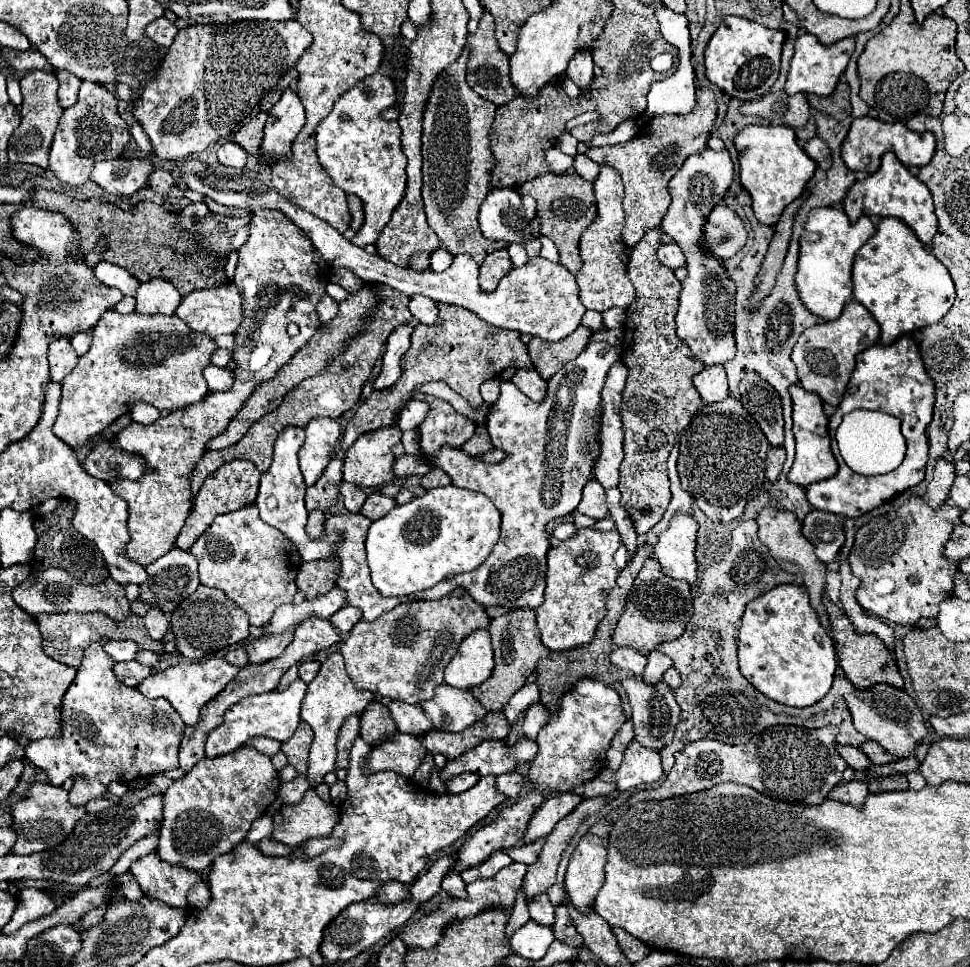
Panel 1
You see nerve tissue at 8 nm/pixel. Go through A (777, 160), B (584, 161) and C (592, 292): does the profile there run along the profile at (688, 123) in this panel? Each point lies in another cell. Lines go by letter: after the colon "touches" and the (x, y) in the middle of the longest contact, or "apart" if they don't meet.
A: apart
B: touches (591, 158)
C: touches (622, 200)

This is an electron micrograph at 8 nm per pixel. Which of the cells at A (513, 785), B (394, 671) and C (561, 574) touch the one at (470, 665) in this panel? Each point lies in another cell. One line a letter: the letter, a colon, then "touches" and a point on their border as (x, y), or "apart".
A: apart
B: touches (457, 649)
C: apart

